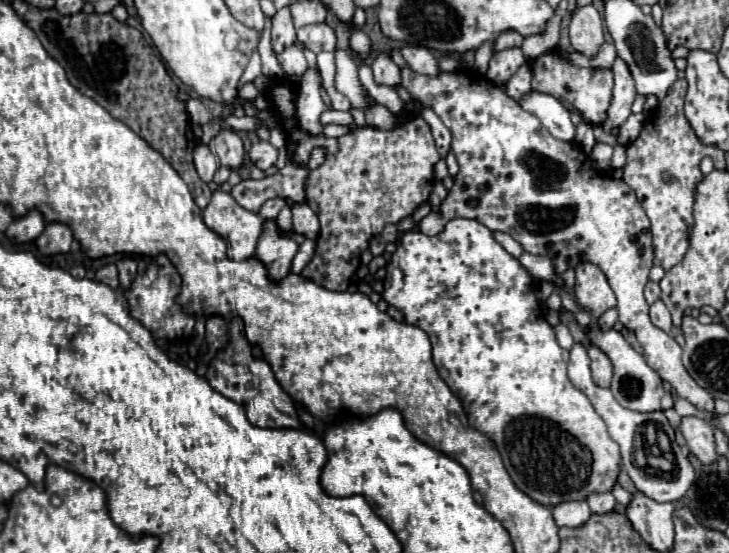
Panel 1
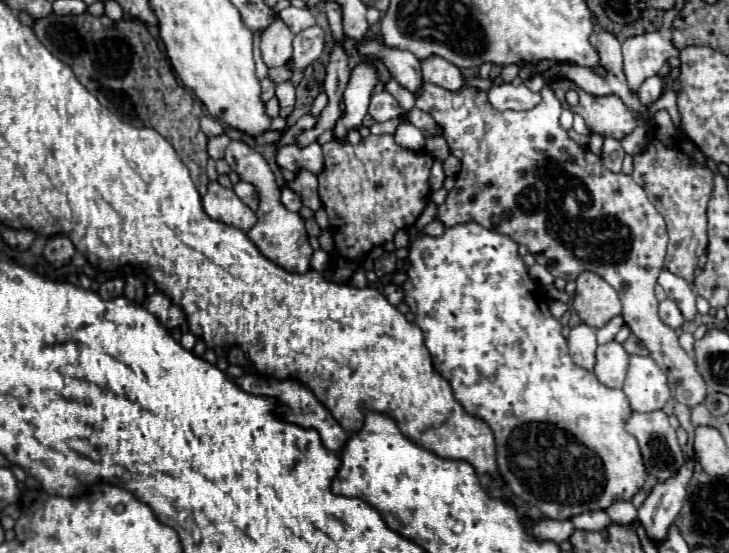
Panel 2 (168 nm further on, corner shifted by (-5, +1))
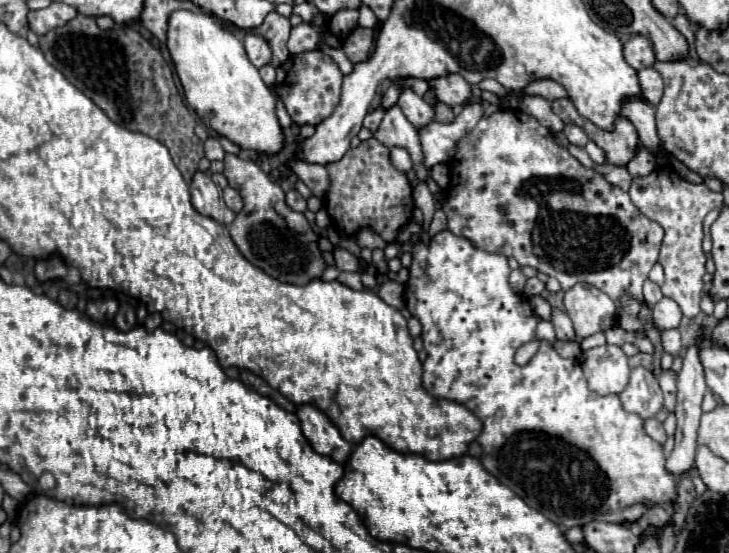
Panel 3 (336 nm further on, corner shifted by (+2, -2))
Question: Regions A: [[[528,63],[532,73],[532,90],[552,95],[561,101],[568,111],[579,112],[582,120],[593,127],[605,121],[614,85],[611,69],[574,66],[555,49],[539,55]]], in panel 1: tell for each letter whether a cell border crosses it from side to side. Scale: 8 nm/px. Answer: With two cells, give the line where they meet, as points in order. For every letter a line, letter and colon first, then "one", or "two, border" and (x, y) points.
A: one

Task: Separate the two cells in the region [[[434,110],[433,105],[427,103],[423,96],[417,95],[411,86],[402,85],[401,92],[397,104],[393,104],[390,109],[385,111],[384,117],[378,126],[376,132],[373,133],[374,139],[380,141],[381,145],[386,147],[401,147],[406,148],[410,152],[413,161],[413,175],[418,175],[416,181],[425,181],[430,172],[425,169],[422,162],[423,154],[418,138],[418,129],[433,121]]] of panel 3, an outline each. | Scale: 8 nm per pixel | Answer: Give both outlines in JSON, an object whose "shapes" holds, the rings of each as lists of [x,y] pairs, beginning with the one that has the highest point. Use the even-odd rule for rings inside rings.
{"shapes":[[[[402,85],[397,104],[416,130],[433,121],[433,105],[428,104],[423,96],[417,95],[411,86]]],[[[393,104],[385,111],[384,117],[373,133],[374,139],[380,141],[386,147],[406,148],[410,152],[413,161],[413,175],[418,175],[416,181],[425,181],[430,172],[425,169],[422,162],[423,154],[416,127],[408,121],[400,105]]]]}

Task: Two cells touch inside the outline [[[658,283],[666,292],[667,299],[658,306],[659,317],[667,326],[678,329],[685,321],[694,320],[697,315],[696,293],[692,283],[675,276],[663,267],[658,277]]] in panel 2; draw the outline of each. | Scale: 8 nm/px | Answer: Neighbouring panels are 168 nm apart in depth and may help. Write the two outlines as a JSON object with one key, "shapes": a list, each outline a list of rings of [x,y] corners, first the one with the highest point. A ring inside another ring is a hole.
{"shapes":[[[[664,267],[659,274],[658,283],[665,290],[667,298],[674,300],[679,305],[684,319],[686,321],[694,320],[694,316],[698,314],[695,305],[698,294],[692,283],[675,276]]],[[[669,298],[660,302],[658,306],[658,313],[659,317],[661,317],[661,321],[674,329],[682,327],[682,324],[686,321],[681,309],[679,309],[679,305]]]]}

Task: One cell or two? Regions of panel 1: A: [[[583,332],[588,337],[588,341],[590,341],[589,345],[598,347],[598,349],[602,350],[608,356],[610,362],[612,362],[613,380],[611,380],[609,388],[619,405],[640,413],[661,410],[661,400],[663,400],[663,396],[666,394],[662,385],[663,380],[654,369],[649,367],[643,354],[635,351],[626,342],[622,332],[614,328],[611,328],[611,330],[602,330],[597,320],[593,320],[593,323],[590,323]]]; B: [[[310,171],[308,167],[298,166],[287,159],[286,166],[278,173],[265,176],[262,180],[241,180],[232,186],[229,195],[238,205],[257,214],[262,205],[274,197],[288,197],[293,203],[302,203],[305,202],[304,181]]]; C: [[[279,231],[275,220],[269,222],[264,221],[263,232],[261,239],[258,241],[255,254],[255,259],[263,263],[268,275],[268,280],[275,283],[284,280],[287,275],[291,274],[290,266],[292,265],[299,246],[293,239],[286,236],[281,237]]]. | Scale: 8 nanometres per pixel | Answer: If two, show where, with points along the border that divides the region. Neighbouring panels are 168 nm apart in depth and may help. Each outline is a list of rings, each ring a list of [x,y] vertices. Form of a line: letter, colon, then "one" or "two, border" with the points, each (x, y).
A: one
B: one
C: one

